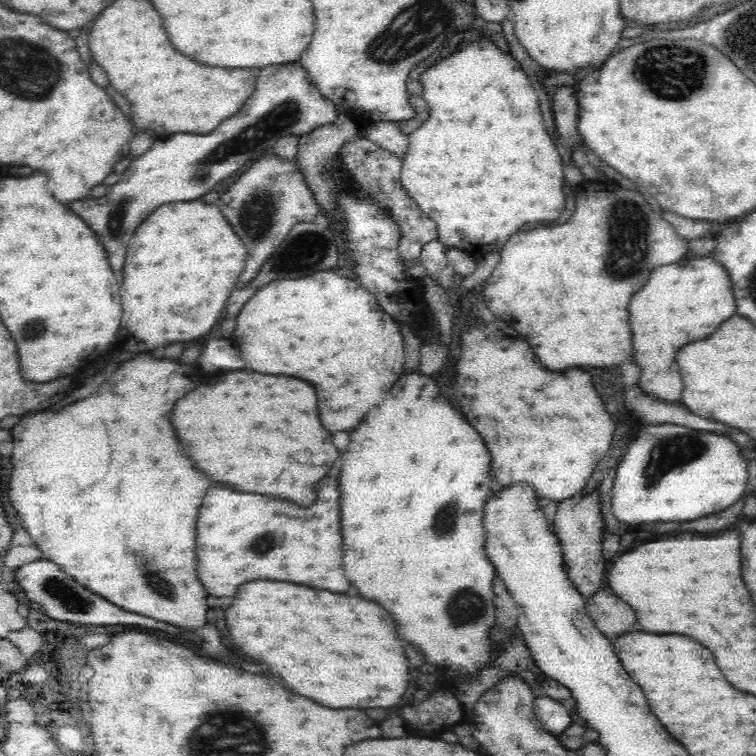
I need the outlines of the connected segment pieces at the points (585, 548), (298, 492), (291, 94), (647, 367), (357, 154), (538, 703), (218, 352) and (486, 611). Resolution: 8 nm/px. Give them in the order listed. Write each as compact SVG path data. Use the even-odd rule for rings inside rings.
M594 492L588 498L580 498L580 500L572 498L572 500L566 499L566 502L559 502L552 526L556 539L559 540L559 545L562 547L563 561L568 578L572 586L580 592L584 602L601 592L602 582L605 578L604 572L606 572L601 554L602 533L606 528L598 500L600 500L599 494Z
M244 370L230 372L220 376L218 382L190 392L176 404L172 414L178 440L194 464L204 464L198 468L214 482L224 480L238 492L276 494L300 506L312 506L316 502L316 484L328 476L340 458L332 436L322 428L316 390L304 380ZM266 416L270 416L270 426Z
M299 62L265 66L258 74L256 92L248 98L244 110L224 120L210 134L174 134L170 140L154 142L144 154L129 157L126 172L114 186L110 186L106 196L94 202L88 202L88 198L72 202L72 210L98 234L108 252L112 270L120 272L132 234L158 206L192 202L194 198L208 194L218 182L234 174L248 160L256 160L271 151L282 136L308 134L316 127L331 123L338 113L336 105L310 81Z
M690 254L680 262L656 268L646 288L636 292L630 302L636 364L644 370L640 390L646 390L652 398L656 396L668 402L680 400L682 380L678 366L674 366L674 352L678 352L682 344L708 336L724 320L732 318L736 314L734 300L736 298L732 298L732 284L728 284L728 276L708 256L704 258Z
M363 134L354 141L344 143L338 151L340 165L348 171L348 177L355 180L358 189L363 189L370 199L390 213L390 217L399 225L399 255L403 260L419 260L421 250L428 241L437 237L436 224L424 214L412 197L408 196L401 182L401 166L403 158L374 144L370 138Z
M549 696L537 697L533 702L533 711L541 728L556 737L572 724L569 710Z
M210 340L206 344L206 350L200 358L200 366L204 372L216 372L216 370L240 370L244 366L244 360L240 358L238 350L232 346L230 340Z
M418 370L406 372L400 376L400 382L384 394L384 400L372 414L368 414L368 422L360 422L356 430L348 432L348 448L342 456L342 476L340 476L340 490L342 490L342 534L344 534L344 572L346 578L360 590L360 594L368 600L378 602L382 608L386 608L394 620L398 622L400 636L406 638L408 642L414 642L424 650L428 660L434 664L442 664L454 672L476 672L488 662L488 653L493 655L496 651L491 650L492 642L490 633L486 632L488 626L494 622L495 592L492 588L492 580L495 574L495 568L492 561L488 560L484 552L486 542L486 531L484 524L481 524L481 518L484 515L484 506L486 499L491 492L491 454L486 443L480 434L464 420L464 416L450 404L450 402L440 402L442 392L440 386L434 378L420 374Z

